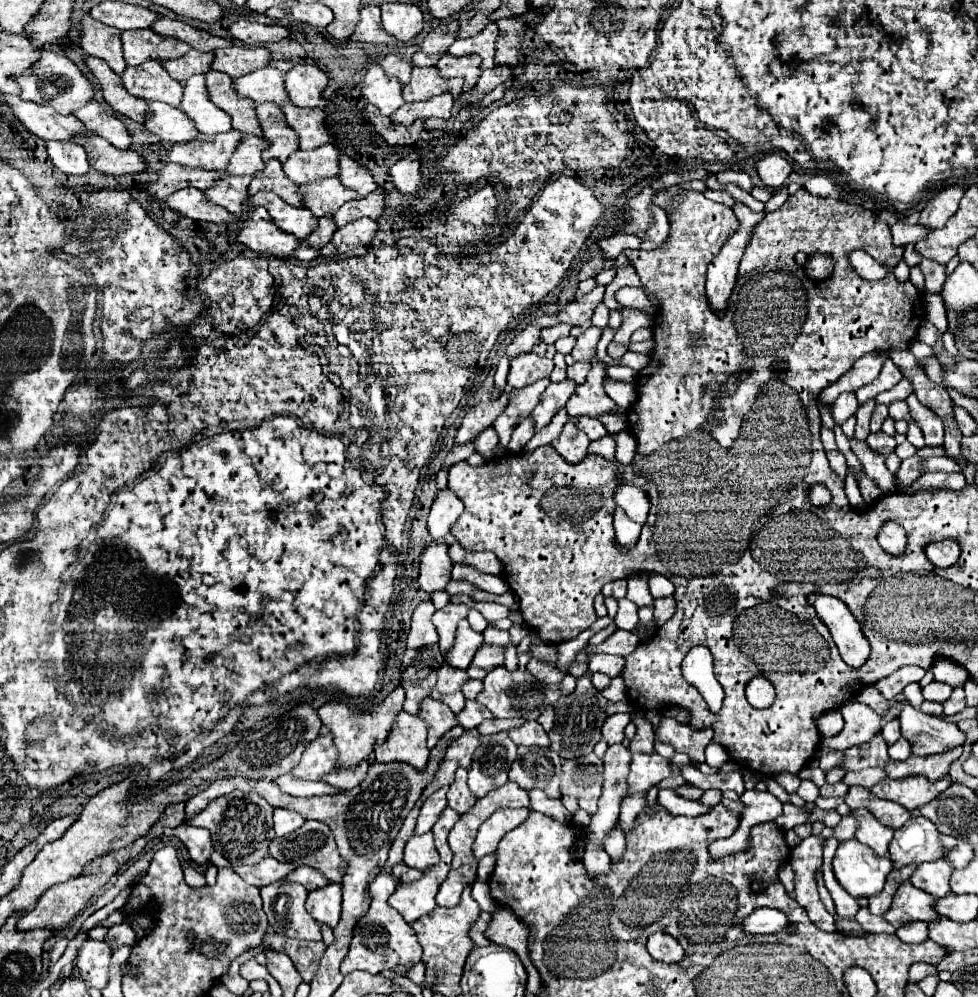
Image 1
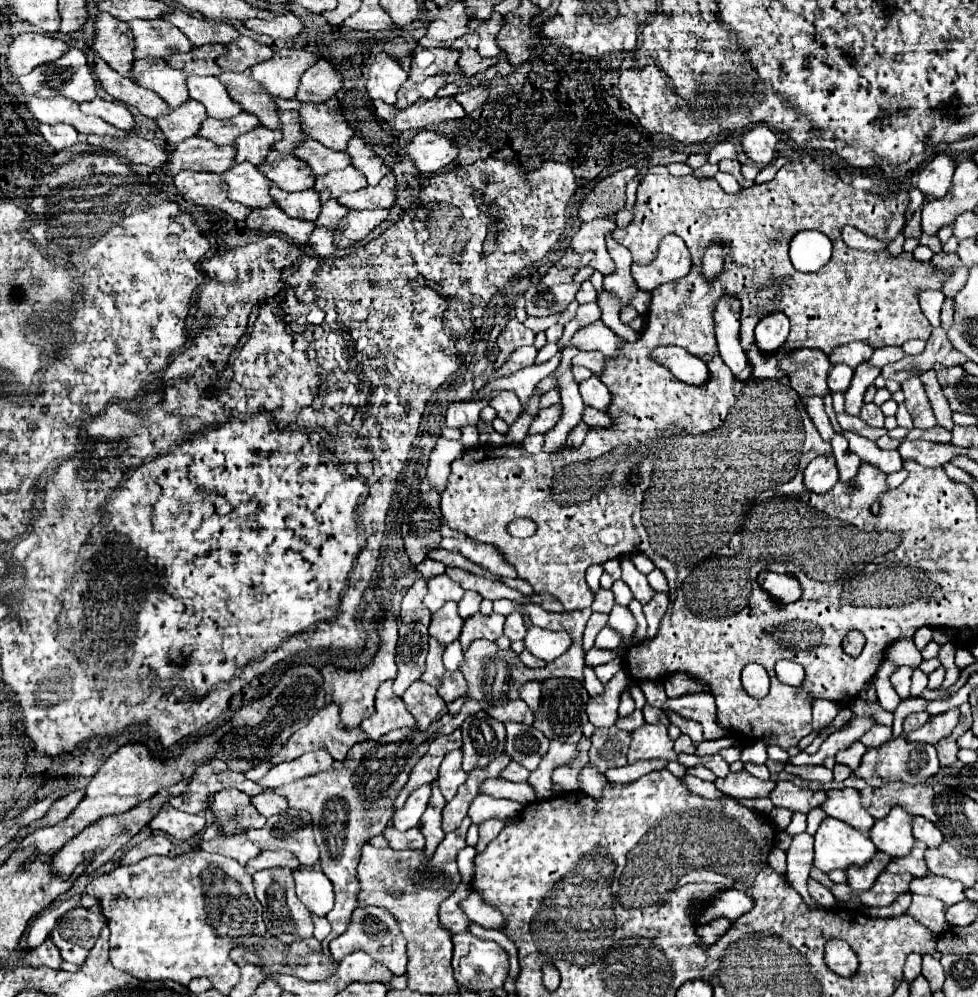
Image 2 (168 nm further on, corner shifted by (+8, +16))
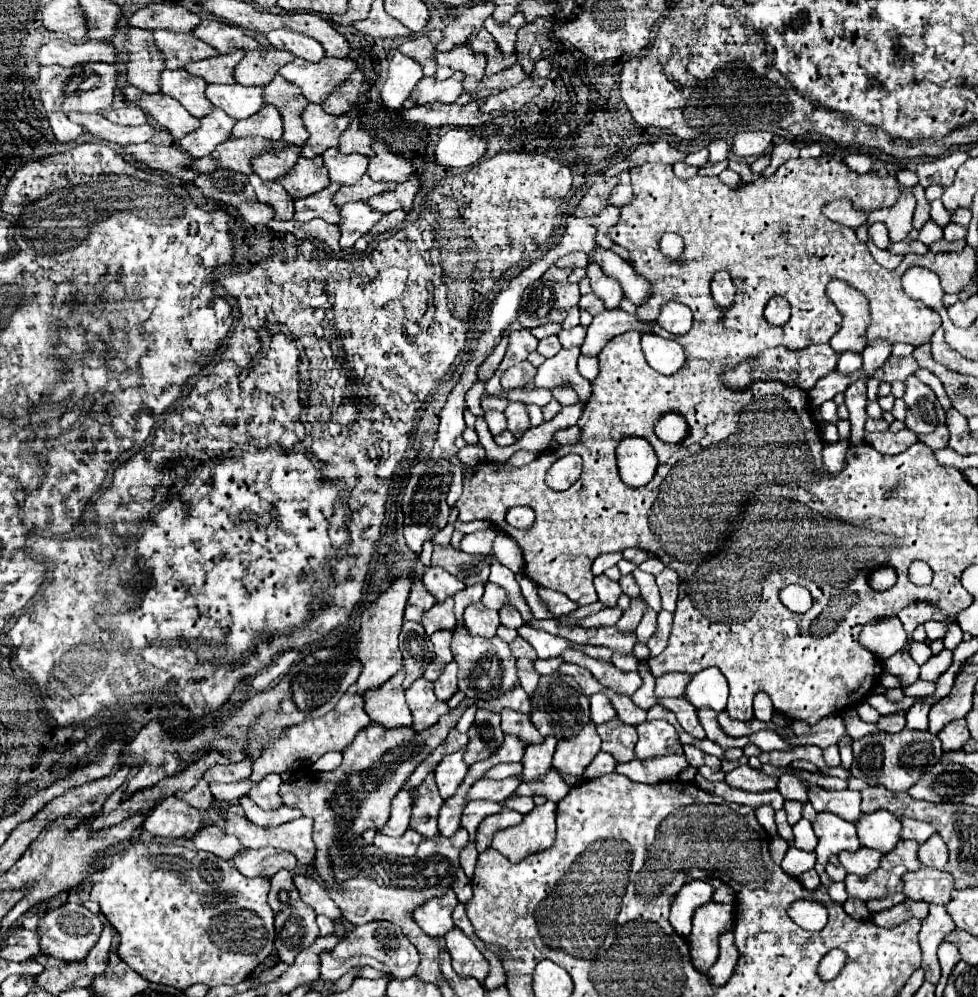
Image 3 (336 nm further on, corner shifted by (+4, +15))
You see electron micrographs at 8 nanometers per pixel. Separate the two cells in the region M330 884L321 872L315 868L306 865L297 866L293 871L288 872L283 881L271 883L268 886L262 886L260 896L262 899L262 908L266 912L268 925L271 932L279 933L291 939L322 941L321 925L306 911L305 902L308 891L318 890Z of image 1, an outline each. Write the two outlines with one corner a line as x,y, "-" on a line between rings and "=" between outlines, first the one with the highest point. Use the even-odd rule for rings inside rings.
306,865
295,867
293,871
287,873
283,881
300,884
308,891
318,890
318,888
323,888
323,886
330,884
325,879
325,876
321,875
321,872
=
277,881
260,889
262,908
271,932
291,939
322,941
321,925
306,911
308,890
287,881

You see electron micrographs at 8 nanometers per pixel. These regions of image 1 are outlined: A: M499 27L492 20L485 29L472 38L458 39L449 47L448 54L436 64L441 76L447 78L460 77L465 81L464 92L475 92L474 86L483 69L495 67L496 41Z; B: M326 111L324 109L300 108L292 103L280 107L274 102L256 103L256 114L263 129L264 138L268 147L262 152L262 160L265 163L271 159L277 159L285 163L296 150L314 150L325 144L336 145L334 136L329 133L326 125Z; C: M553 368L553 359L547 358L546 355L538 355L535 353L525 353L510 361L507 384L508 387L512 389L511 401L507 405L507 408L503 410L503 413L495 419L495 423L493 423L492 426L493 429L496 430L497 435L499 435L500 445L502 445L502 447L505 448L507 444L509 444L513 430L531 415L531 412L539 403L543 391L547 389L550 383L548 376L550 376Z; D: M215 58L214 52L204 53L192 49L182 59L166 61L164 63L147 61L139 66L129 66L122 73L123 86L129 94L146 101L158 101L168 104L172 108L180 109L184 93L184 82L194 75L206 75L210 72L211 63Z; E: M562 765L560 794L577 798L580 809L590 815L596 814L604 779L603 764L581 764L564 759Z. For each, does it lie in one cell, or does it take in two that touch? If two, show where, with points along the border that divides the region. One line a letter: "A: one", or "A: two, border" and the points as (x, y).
A: two, border (448, 54), (460, 56), (475, 53), (481, 59), (480, 65), (483, 68)
B: two, border (282, 107), (281, 111), (286, 123), (299, 138), (300, 148)
C: two, border (548, 377), (542, 377), (529, 385), (512, 389)
D: two, border (162, 63), (162, 67), (172, 78), (183, 83)
E: one

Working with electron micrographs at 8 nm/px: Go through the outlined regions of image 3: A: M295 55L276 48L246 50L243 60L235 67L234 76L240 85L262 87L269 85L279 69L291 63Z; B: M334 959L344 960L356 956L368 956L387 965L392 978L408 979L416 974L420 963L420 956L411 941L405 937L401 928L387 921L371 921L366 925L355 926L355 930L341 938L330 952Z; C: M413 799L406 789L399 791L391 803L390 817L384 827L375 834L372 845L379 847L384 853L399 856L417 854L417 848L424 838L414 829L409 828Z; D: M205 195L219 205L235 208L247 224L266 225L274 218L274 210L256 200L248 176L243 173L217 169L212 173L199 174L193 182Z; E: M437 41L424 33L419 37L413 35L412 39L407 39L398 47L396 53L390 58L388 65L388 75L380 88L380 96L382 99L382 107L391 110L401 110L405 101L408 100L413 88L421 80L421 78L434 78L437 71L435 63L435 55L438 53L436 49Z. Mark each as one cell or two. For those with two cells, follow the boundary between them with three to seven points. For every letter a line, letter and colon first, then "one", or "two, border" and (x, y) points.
A: one
B: one
C: two, border (410, 828), (395, 837), (378, 832)
D: one
E: two, border (397, 50), (410, 56), (421, 67), (421, 72), (425, 76)

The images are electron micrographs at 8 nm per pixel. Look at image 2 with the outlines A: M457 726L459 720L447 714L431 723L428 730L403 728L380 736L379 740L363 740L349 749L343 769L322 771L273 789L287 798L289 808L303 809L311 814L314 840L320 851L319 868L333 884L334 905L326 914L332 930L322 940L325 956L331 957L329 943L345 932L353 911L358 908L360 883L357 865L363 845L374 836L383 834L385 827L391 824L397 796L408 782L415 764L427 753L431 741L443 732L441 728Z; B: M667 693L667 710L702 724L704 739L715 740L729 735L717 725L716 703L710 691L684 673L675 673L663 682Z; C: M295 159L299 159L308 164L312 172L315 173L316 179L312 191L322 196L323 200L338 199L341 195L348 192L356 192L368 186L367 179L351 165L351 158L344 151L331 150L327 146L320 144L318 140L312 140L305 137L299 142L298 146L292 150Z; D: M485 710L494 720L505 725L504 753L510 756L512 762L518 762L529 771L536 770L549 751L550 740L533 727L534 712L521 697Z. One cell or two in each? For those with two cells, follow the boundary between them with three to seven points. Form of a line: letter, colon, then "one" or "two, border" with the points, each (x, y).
A: one
B: two, border (707, 690), (683, 693), (669, 698)
C: two, border (350, 165), (333, 170), (316, 175)
D: two, border (505, 725), (509, 721), (532, 725)

